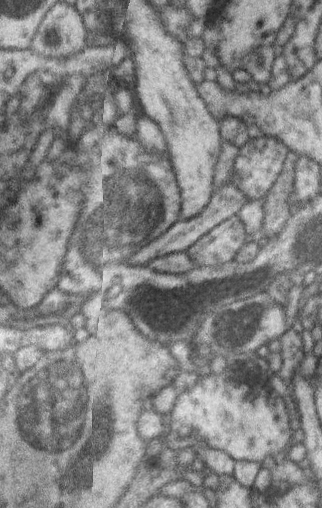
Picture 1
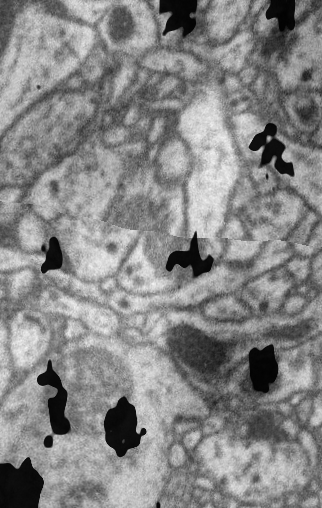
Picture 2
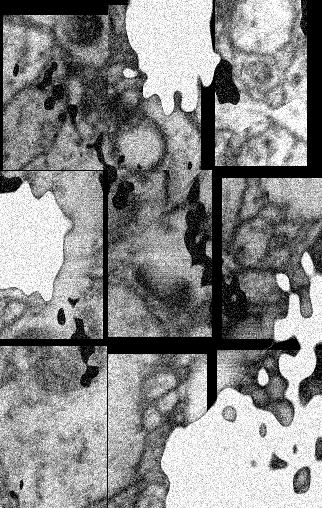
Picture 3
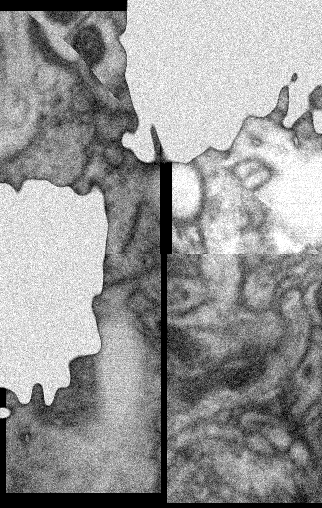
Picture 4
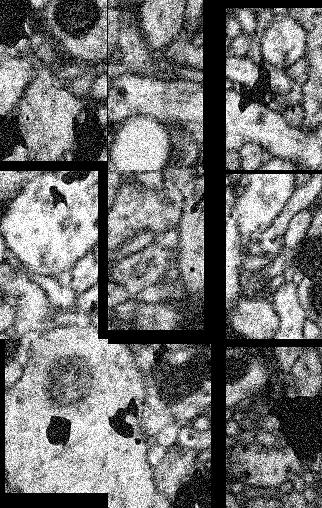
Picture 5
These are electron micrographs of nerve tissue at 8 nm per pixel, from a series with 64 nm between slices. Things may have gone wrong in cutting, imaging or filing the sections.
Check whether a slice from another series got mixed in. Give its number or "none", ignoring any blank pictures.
none

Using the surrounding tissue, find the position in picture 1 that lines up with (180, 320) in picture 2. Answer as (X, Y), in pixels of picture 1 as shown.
(130, 279)

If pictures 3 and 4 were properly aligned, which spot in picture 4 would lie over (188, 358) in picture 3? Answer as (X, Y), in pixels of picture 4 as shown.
(210, 399)

